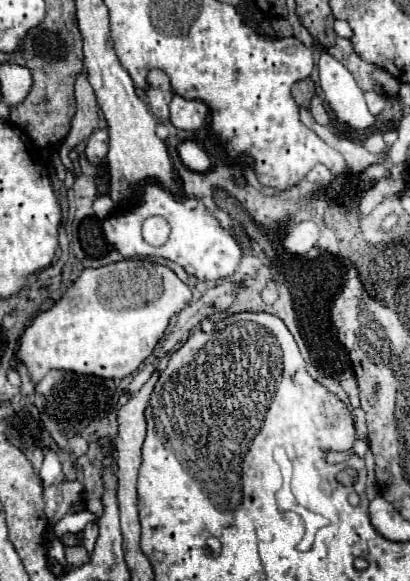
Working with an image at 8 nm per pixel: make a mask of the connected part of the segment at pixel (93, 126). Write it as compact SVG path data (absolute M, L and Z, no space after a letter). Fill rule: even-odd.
M84 71L76 77L76 103L78 109L72 119L72 129L62 145L66 151L74 149L80 141L88 139L90 133L98 129L98 101Z

